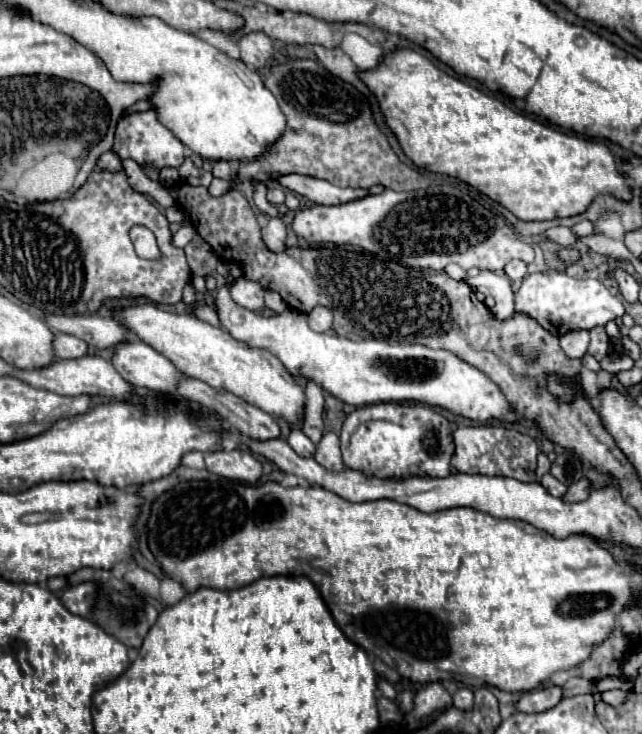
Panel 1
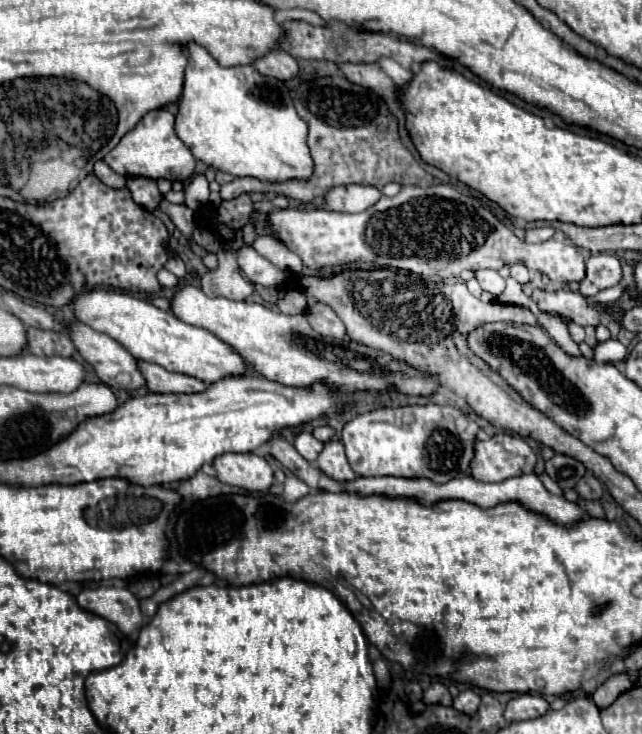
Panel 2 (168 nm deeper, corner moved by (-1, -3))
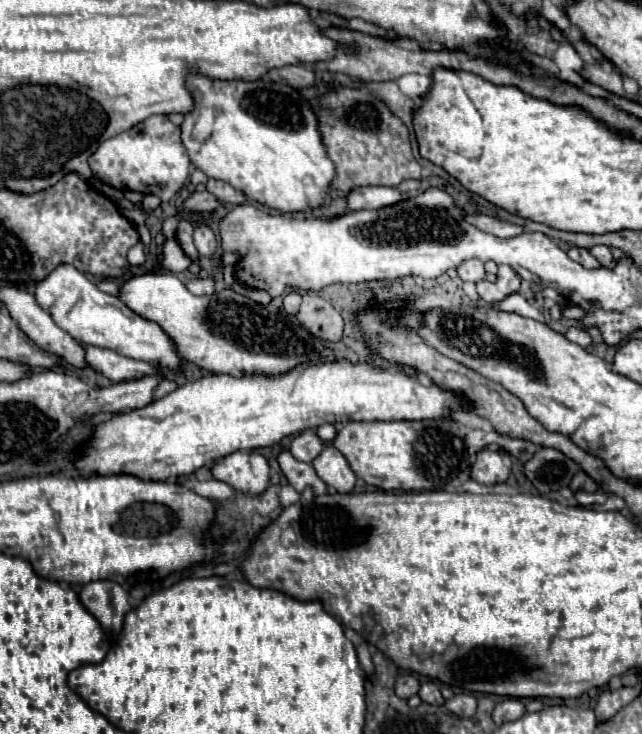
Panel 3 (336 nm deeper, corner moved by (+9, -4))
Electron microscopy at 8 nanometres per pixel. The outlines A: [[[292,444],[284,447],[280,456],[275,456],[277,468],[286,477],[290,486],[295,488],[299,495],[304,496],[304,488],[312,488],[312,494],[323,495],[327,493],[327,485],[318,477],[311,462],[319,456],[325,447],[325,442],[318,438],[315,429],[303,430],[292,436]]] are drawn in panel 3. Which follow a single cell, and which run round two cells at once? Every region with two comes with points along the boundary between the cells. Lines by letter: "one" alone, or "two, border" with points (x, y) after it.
A: two, border (287, 447), (297, 459), (310, 463)

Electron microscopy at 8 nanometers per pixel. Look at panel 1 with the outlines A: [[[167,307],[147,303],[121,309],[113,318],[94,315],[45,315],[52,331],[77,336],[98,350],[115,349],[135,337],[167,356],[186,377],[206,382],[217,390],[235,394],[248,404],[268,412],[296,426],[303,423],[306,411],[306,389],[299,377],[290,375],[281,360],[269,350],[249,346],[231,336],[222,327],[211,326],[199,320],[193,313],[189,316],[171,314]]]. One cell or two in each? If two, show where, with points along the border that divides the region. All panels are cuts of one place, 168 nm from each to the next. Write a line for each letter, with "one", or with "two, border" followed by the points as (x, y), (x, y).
A: two, border (116, 317), (124, 324), (131, 336)

